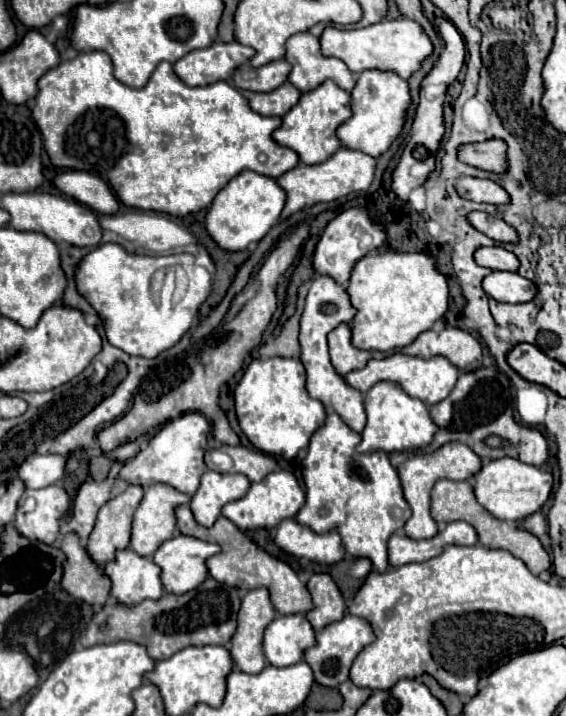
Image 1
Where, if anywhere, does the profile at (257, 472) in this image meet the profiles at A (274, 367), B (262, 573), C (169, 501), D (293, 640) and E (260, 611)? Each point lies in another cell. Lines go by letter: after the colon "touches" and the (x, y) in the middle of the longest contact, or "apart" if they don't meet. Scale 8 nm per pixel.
A: touches (266, 453)
B: apart
C: apart
D: apart
E: apart

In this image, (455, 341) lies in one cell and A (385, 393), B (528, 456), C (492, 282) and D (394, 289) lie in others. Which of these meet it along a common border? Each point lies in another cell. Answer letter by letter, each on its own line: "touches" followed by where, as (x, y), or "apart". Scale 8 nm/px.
A: apart
B: touches (470, 370)
C: apart
D: touches (416, 338)

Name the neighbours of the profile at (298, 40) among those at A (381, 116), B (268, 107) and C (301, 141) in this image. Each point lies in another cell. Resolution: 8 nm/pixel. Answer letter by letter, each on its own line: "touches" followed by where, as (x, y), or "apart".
A: touches (354, 83)
B: touches (294, 86)
C: touches (327, 80)

